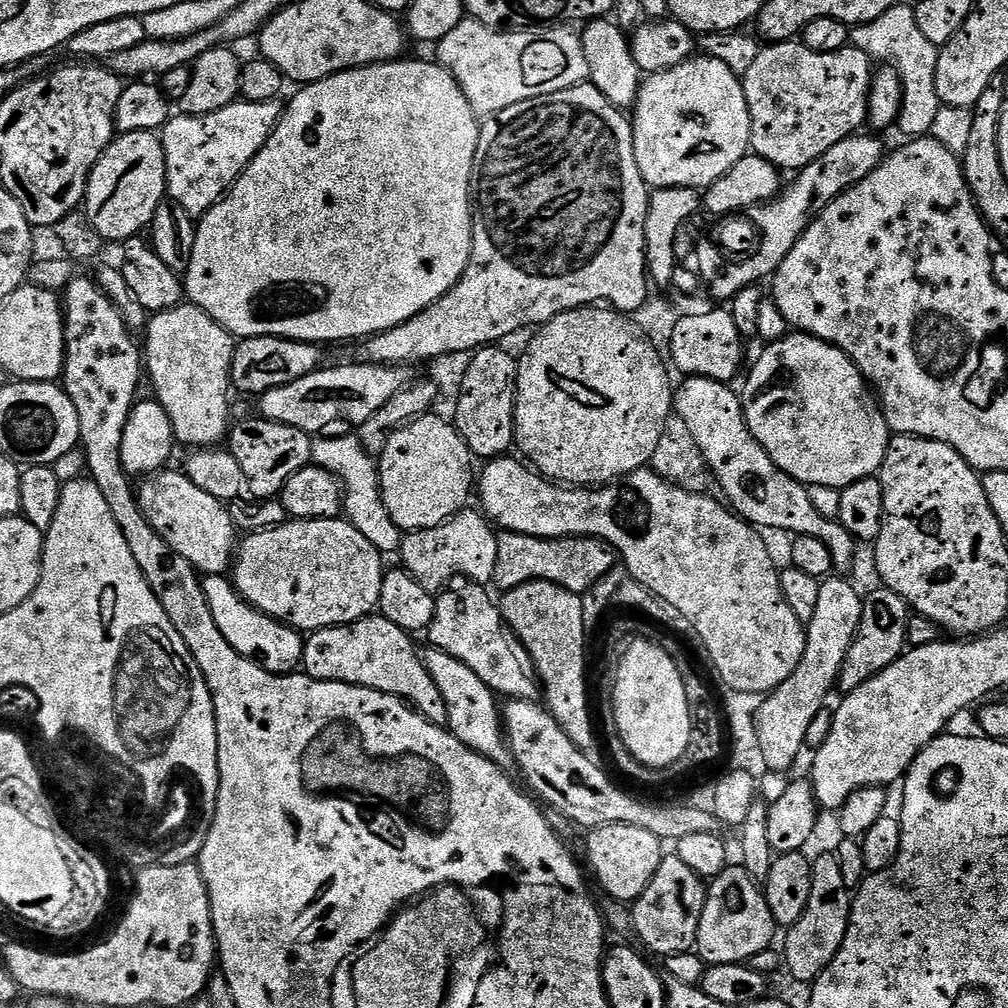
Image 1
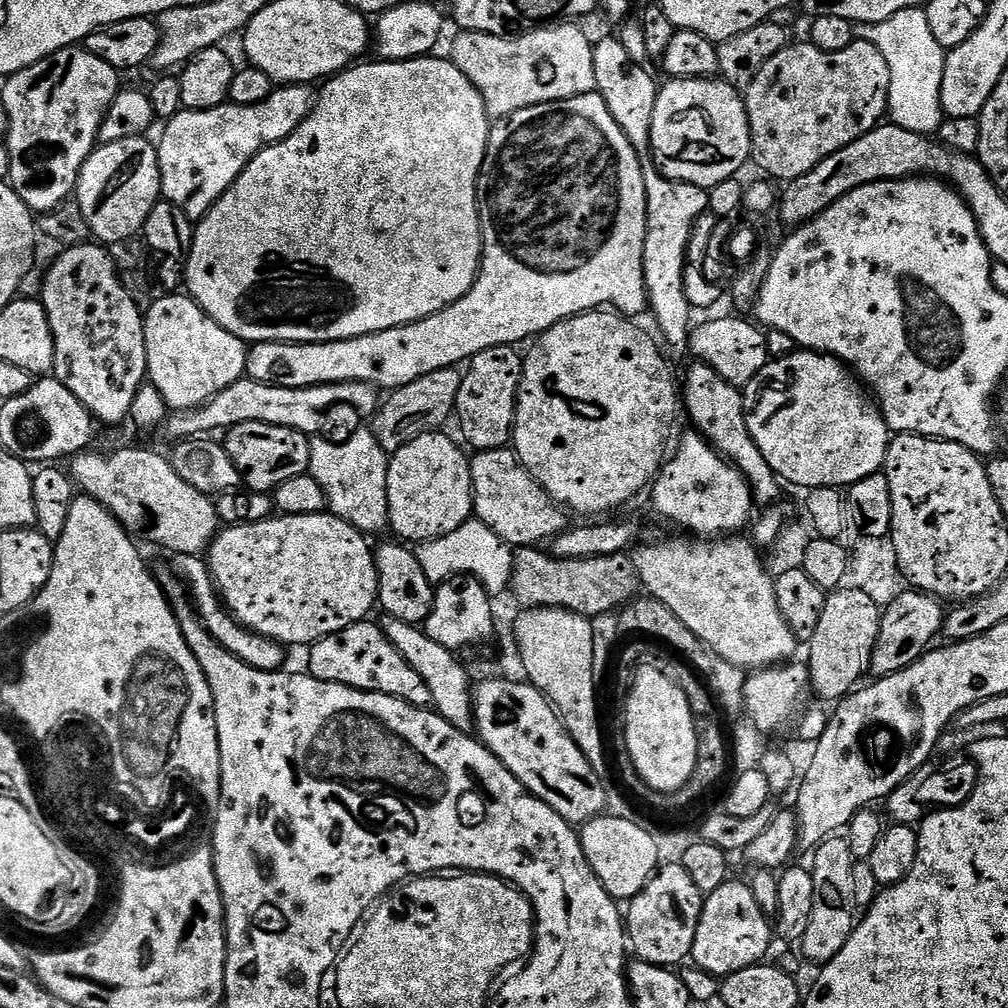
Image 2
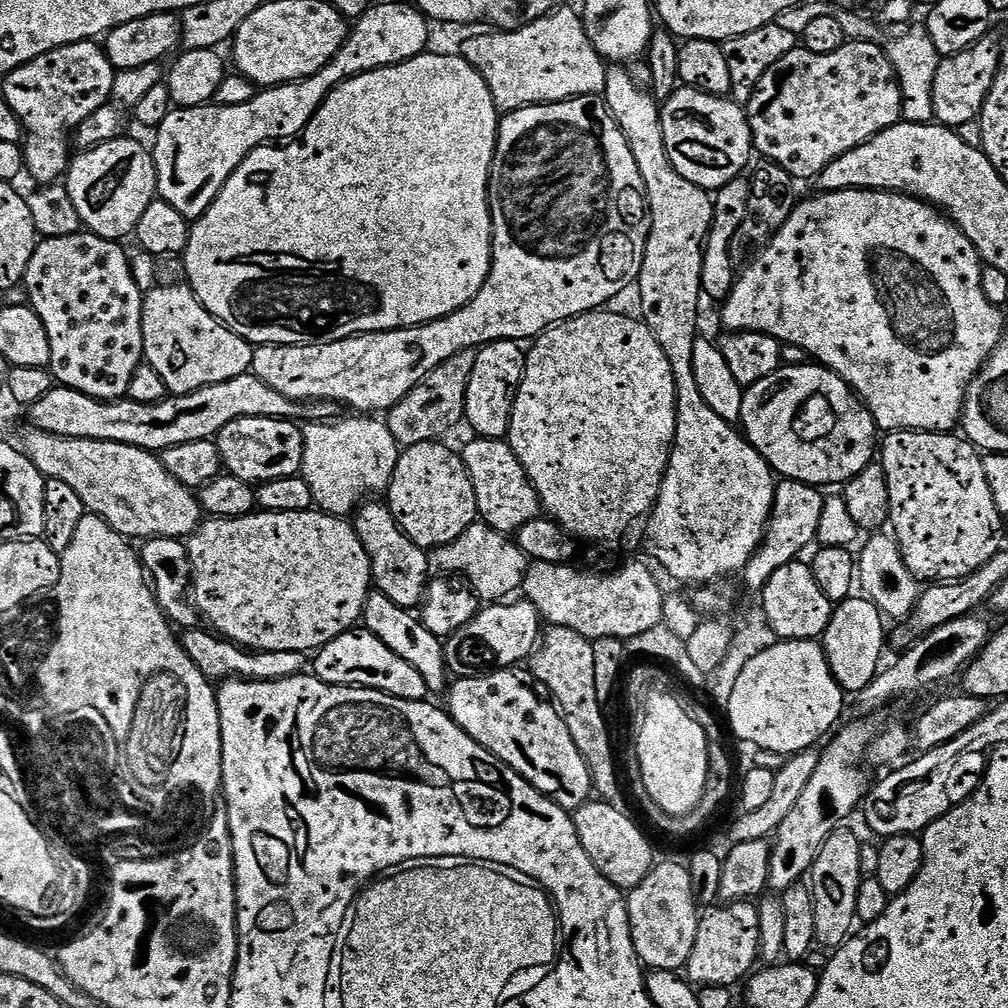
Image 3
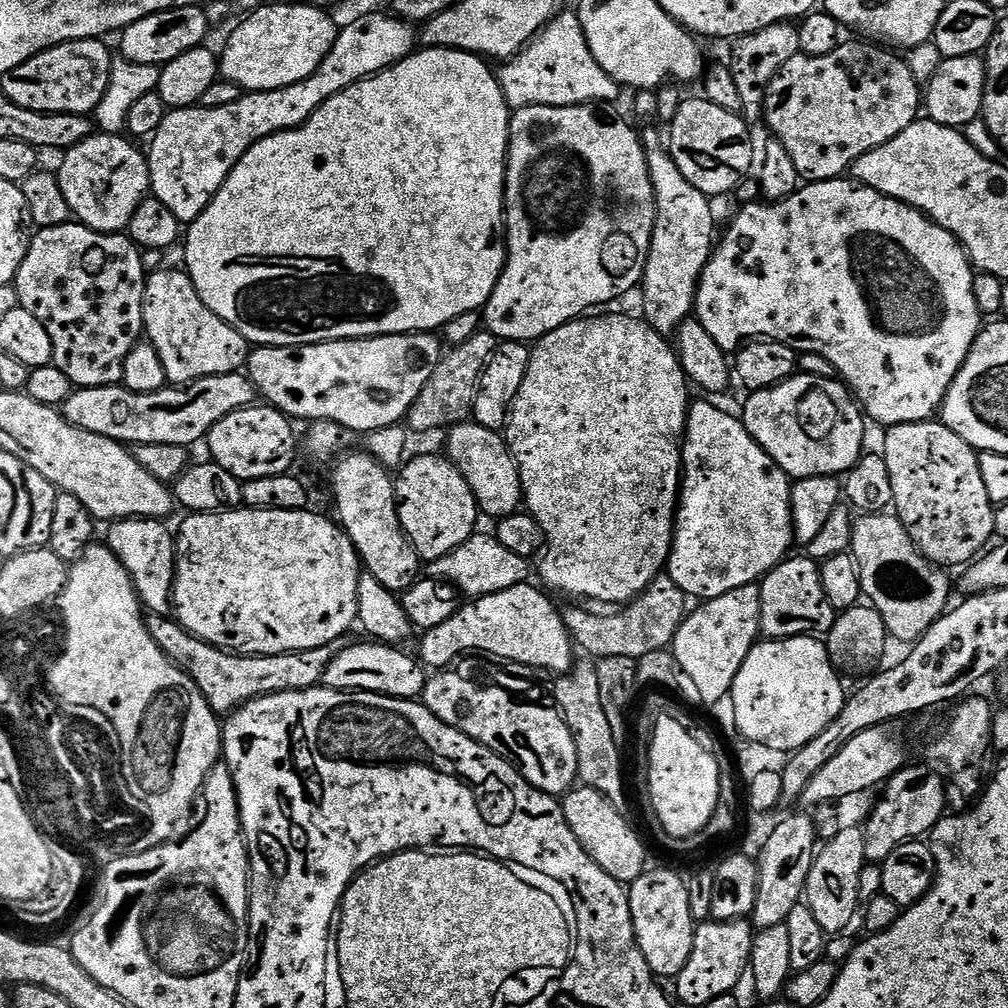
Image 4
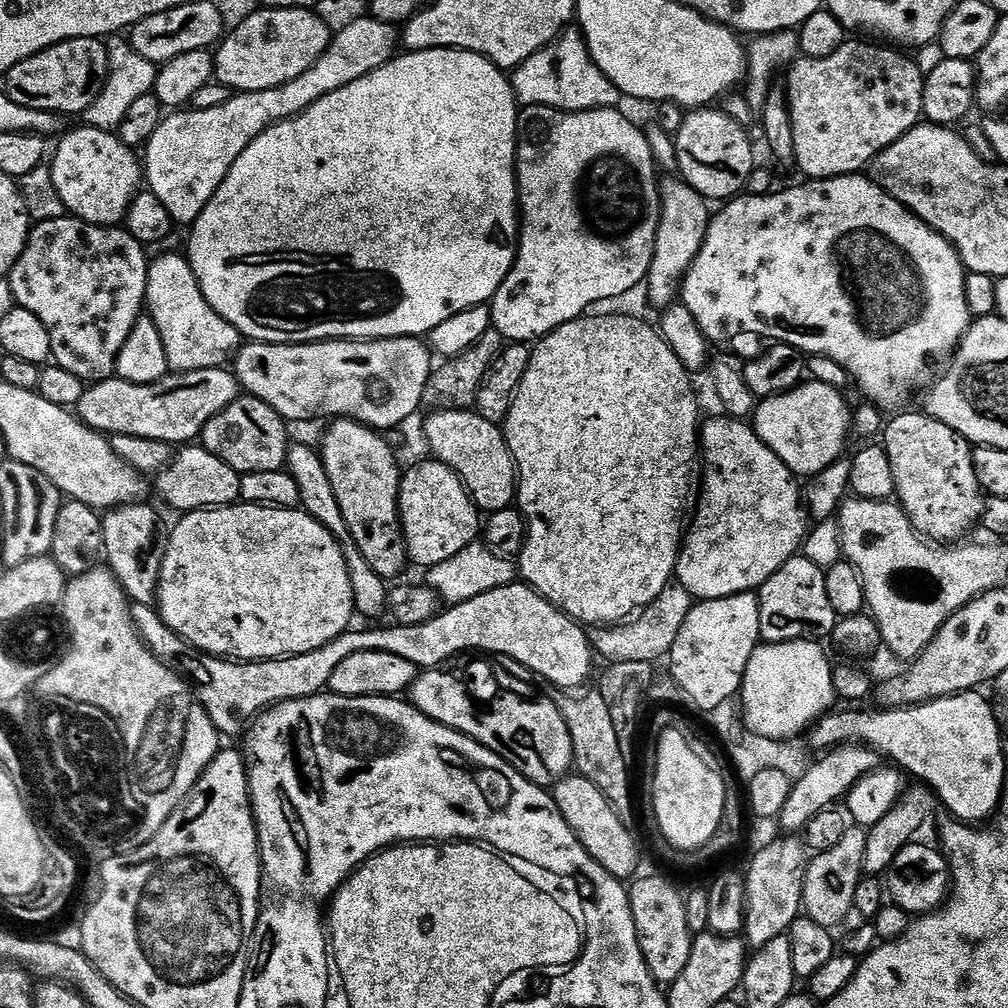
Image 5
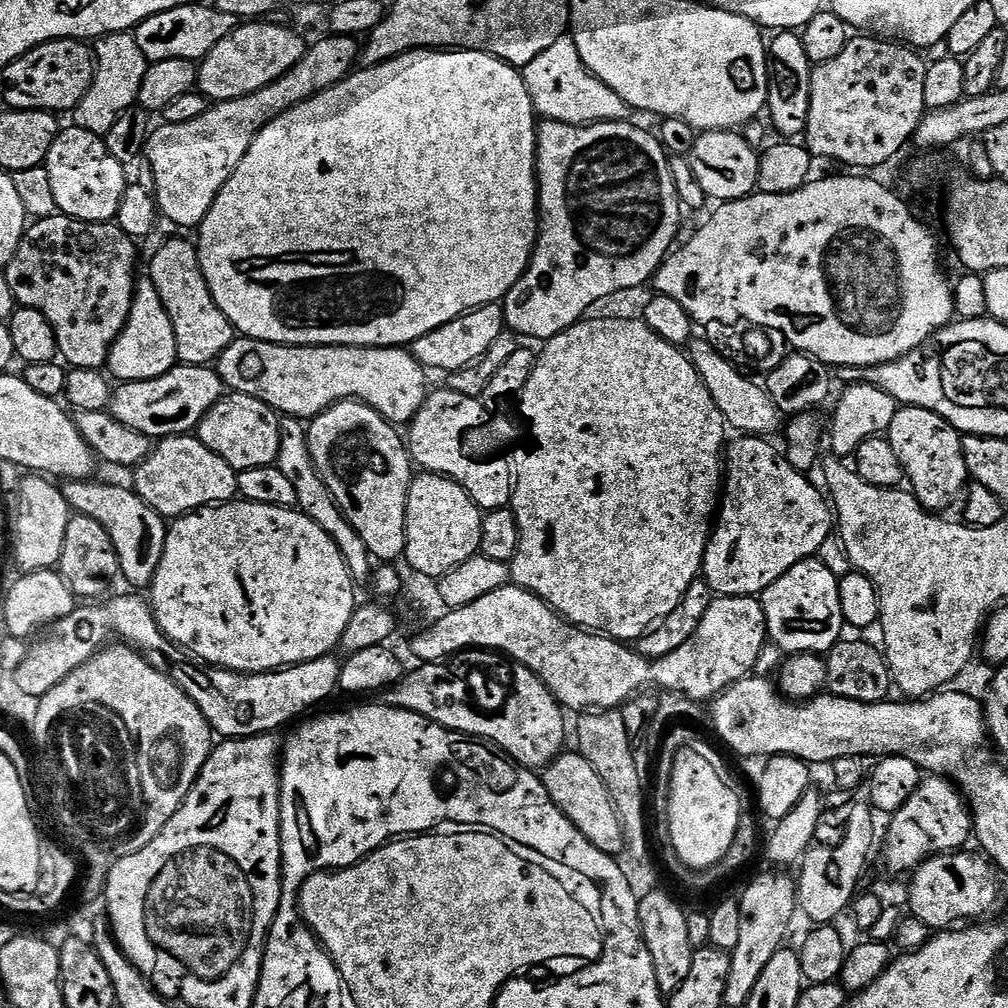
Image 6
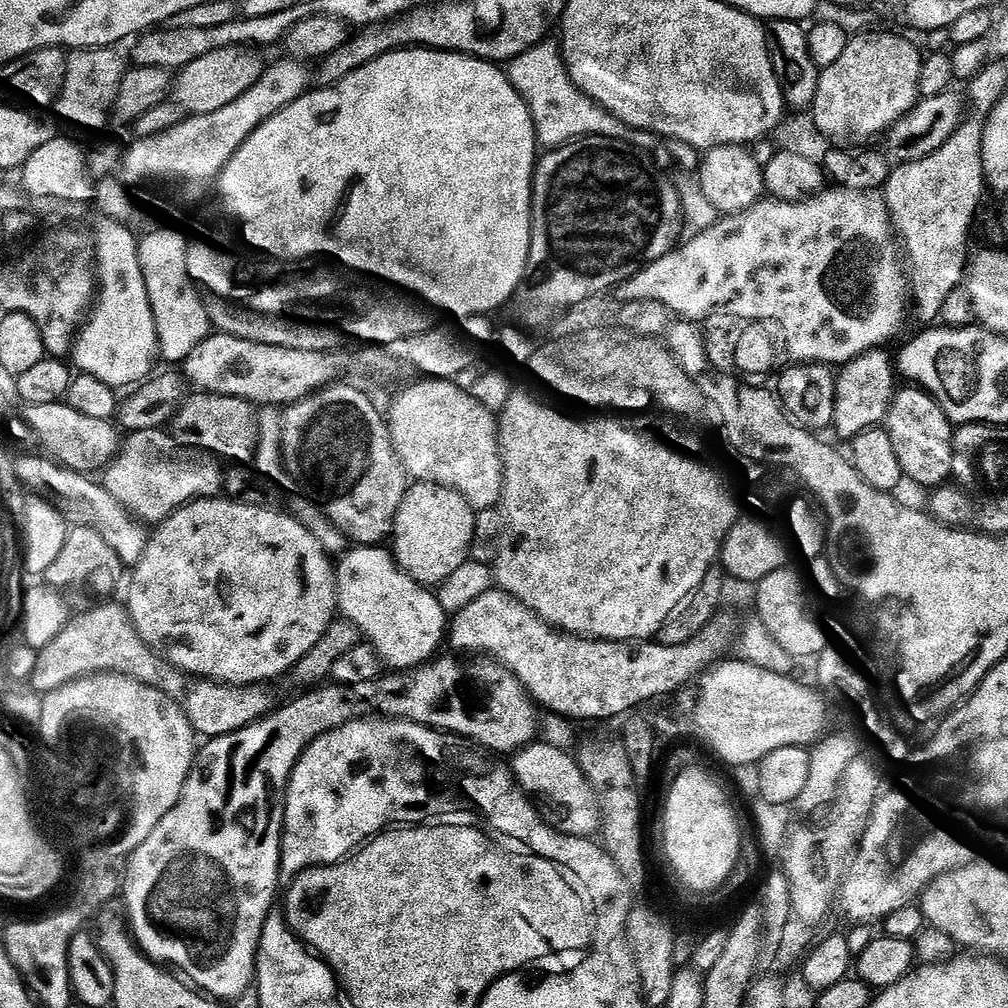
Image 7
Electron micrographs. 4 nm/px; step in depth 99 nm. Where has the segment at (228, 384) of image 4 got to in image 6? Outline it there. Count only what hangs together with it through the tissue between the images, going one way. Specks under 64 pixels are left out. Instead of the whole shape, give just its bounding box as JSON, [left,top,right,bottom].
[110,364,225,438]

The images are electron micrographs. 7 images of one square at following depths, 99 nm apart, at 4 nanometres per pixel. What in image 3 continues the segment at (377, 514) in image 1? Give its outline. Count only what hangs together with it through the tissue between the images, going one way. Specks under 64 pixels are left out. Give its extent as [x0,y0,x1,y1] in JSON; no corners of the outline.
[302,414,402,518]

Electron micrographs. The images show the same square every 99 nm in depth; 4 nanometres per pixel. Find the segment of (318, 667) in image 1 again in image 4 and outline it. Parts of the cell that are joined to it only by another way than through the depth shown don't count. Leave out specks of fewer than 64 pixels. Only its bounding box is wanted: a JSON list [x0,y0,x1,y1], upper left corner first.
[322,642,426,700]

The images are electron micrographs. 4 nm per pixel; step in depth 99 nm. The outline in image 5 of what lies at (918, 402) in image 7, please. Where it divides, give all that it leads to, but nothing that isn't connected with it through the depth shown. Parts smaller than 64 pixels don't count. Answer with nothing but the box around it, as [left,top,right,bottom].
[882,412,985,542]

